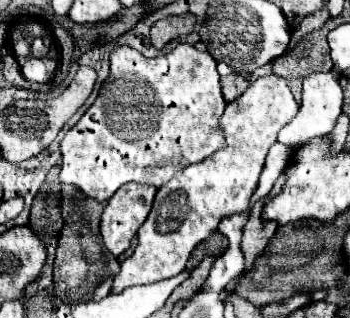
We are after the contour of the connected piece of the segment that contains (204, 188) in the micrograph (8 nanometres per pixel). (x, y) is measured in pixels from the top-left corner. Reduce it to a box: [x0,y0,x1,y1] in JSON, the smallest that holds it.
[111,74,299,294]

